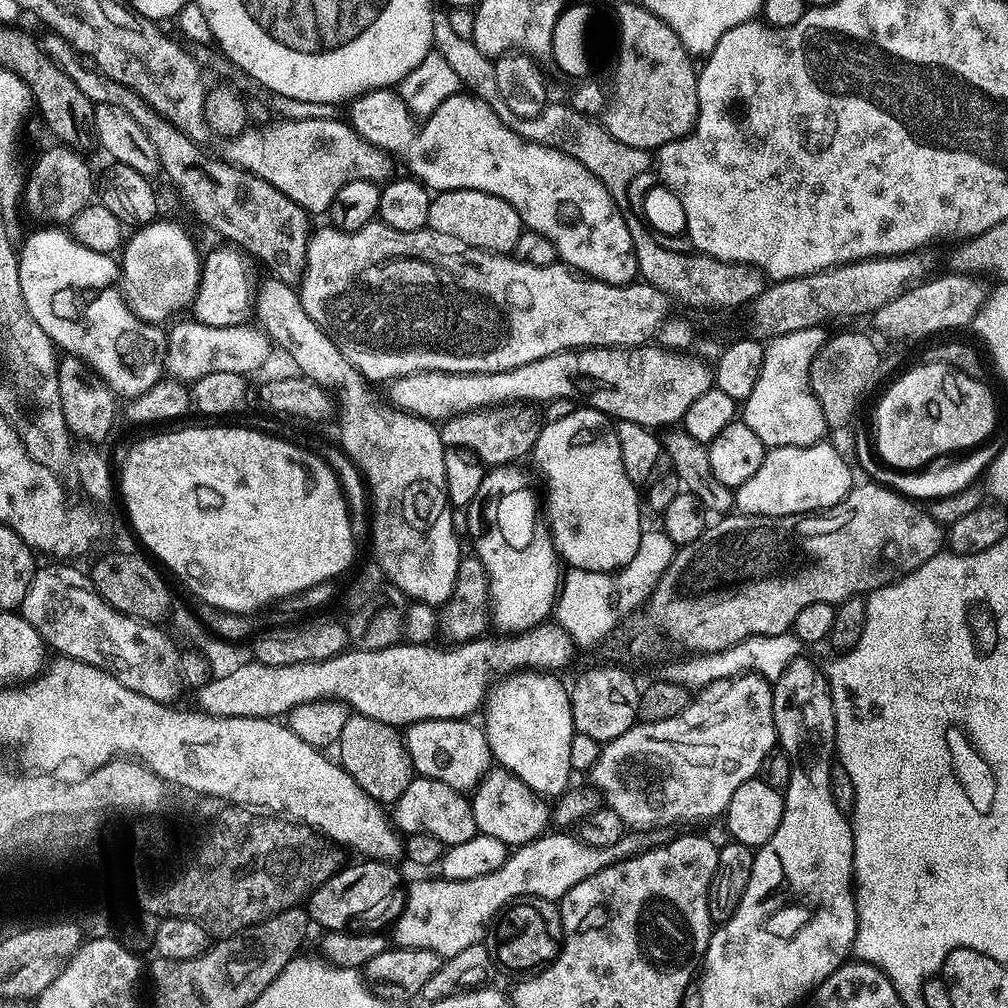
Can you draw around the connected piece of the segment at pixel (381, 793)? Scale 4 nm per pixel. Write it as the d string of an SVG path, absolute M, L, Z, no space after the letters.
M349 715L338 741L338 763L356 779L363 792L376 797L385 805L395 805L396 799L414 779L414 767L401 729L395 724L380 722L369 716Z

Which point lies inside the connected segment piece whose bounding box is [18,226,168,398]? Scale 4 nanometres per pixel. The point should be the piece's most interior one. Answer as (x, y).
(65, 284)

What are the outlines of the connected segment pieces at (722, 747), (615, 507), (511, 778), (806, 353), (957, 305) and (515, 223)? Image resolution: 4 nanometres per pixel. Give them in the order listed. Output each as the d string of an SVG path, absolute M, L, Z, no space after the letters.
M745 674L742 676L731 676L729 680L716 680L713 684L707 684L705 688L699 689L696 696L687 701L686 710L674 718L666 718L666 722L650 722L641 724L639 722L632 725L626 734L618 734L618 738L607 741L601 747L598 762L593 766L590 773L590 783L593 788L599 789L602 793L603 801L607 807L614 810L624 820L625 825L634 827L633 829L648 827L650 824L666 824L674 820L704 820L710 816L723 817L730 806L730 798L734 798L734 790L742 786L742 782L753 779L759 773L762 766L762 758L770 754L773 748L777 747L776 727L774 726L774 706L772 705L772 684L765 680L763 676L755 674Z
M578 406L566 418L543 425L534 449L535 456L548 479L546 518L563 563L569 569L581 568L587 572L618 572L625 568L634 554L638 554L638 542L642 535L642 496L636 493L639 492L638 485L626 478L626 469L622 467L622 450L618 446L616 424L597 408Z
M499 766L493 767L480 782L471 797L472 813L477 829L490 838L498 838L503 844L519 846L545 835L553 819L549 801L522 782L512 772Z
M823 327L794 330L790 334L773 336L764 344L762 374L758 374L750 398L743 401L742 419L758 438L762 438L765 449L810 446L825 439L828 423L810 386L810 366L818 350L822 350L826 339L824 331Z
M947 274L925 279L903 292L894 302L886 302L870 317L870 323L884 336L892 340L920 340L947 328L968 328L976 311L984 305L986 288L981 281L963 274Z
M459 188L449 192L436 192L429 202L427 227L440 236L449 236L452 240L461 240L469 244L472 250L495 252L497 254L515 253L516 243L522 231L520 215L510 202L482 190Z

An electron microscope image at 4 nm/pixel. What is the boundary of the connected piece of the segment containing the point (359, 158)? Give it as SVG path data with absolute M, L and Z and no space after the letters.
M310 118L309 120L281 119L275 127L272 126L264 132L245 131L244 135L231 141L231 163L241 167L245 172L253 172L258 178L270 182L286 198L290 198L298 206L302 206L309 214L327 213L328 207L334 202L334 194L346 186L346 182L374 182L383 185L393 179L392 160L384 153L385 149L378 144L372 144L366 138L362 138L351 123L344 120L323 120L322 118Z

